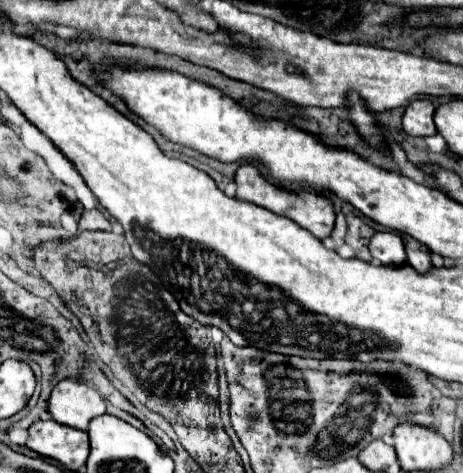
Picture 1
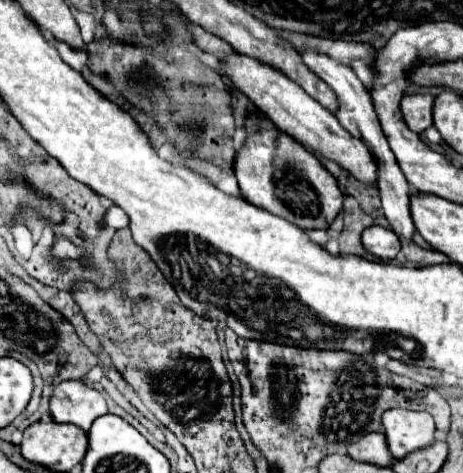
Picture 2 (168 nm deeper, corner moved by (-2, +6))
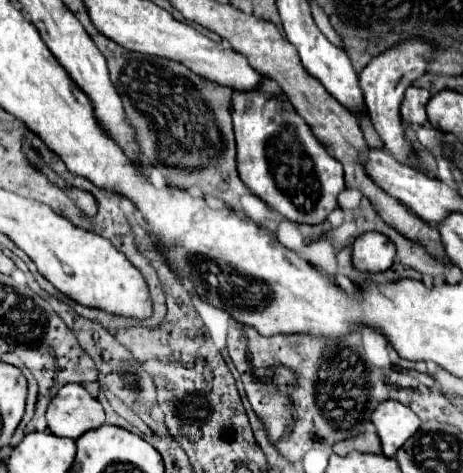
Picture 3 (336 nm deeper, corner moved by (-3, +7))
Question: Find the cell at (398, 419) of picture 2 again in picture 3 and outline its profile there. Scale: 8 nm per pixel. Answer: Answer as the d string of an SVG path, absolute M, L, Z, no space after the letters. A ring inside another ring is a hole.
M382 401L372 413L372 423L376 425L386 457L392 457L422 425L420 417L398 401Z

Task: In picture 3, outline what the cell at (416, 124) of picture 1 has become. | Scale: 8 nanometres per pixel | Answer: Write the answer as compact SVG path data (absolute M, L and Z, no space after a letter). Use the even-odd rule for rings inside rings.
M410 87L406 91L406 97L402 101L402 121L408 125L424 125L428 121L426 117L426 103L430 99L430 93L426 89Z

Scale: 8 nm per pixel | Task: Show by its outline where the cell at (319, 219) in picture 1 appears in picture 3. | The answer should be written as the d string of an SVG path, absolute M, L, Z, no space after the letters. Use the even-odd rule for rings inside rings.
M272 81L260 89L260 93L240 93L234 91L232 99L232 119L236 133L236 167L244 185L258 195L264 203L276 209L280 215L294 223L324 223L326 217L338 207L338 193L344 189L344 171L340 161L336 161L320 141L316 141L308 123L292 109L292 105L278 105L276 93L284 95L280 87Z

